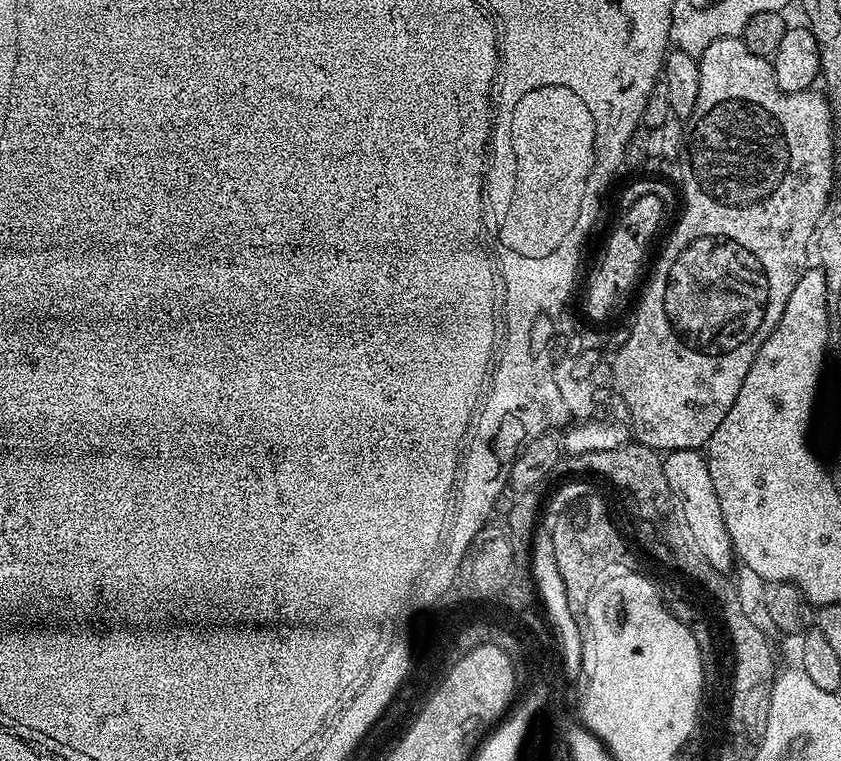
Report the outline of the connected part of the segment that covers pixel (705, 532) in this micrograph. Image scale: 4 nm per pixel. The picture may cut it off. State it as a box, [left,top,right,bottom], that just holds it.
[663,449,738,574]

